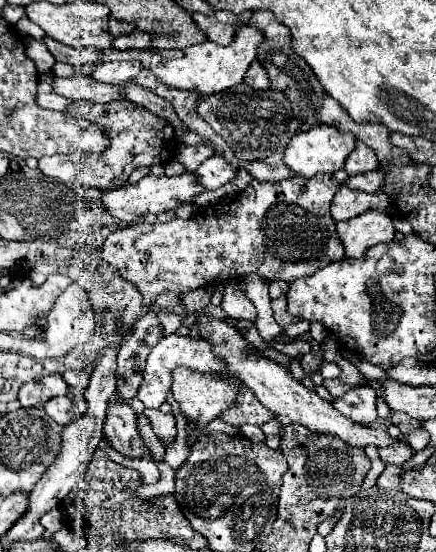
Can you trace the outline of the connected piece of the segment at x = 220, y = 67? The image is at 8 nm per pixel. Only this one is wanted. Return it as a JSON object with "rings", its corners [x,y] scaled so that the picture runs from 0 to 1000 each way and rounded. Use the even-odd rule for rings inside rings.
{"rings":[[[562,45],[544,56],[534,67],[534,78],[521,85],[493,82],[484,74],[420,85],[420,89],[333,89],[314,92],[314,103],[333,125],[346,125],[378,154],[397,154],[411,161],[438,161],[456,172],[489,172],[502,165],[516,165],[525,158],[539,158],[557,147],[562,129],[589,103],[589,85],[599,82],[599,56],[589,56],[576,45]]]}

